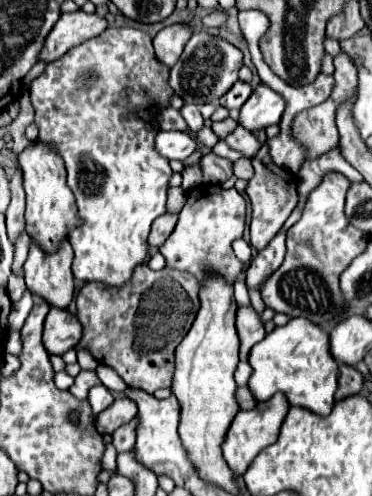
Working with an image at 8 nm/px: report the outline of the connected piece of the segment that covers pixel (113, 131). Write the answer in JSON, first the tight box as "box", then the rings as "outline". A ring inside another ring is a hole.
{"box":[30,27,174,285],"outline":[[[110,27],[106,29],[102,35],[92,37],[84,43],[80,43],[78,47],[72,47],[64,57],[48,63],[46,71],[32,81],[30,85],[30,99],[32,99],[32,107],[36,113],[34,123],[38,125],[40,133],[38,139],[44,141],[46,145],[50,145],[54,151],[58,151],[58,155],[64,159],[66,171],[68,171],[68,185],[76,197],[78,203],[78,215],[84,221],[78,229],[70,231],[70,245],[74,249],[74,263],[72,263],[72,273],[76,279],[80,281],[102,281],[106,285],[122,285],[132,277],[132,271],[136,265],[144,263],[146,259],[146,251],[148,251],[148,233],[150,233],[150,225],[154,219],[158,219],[160,215],[166,213],[166,191],[168,191],[168,183],[172,177],[172,169],[166,157],[162,157],[156,147],[154,147],[154,139],[156,133],[160,131],[158,127],[158,113],[160,109],[166,109],[170,105],[170,97],[174,95],[174,89],[168,85],[168,77],[170,77],[170,67],[166,67],[164,63],[160,63],[154,55],[154,47],[152,47],[152,37],[146,31],[134,29],[134,27]]]}

